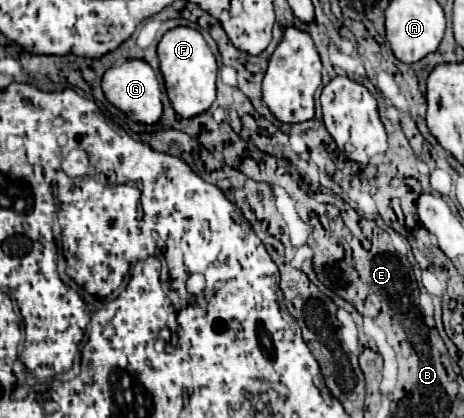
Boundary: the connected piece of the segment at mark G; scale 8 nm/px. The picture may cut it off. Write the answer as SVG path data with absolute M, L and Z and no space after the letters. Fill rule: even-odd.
M127 59L121 65L113 65L103 75L101 87L103 87L107 101L113 103L117 109L121 109L125 115L129 115L133 121L139 121L139 123L157 123L159 121L159 117L163 113L161 89L159 89L157 75L153 73L153 69L147 61Z

